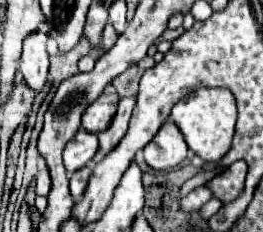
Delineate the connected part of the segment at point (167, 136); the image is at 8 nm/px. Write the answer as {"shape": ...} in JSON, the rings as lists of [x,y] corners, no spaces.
{"shape":[[[168,118],[154,140],[144,148],[144,160],[152,170],[172,170],[188,158],[188,146],[180,128]]]}

